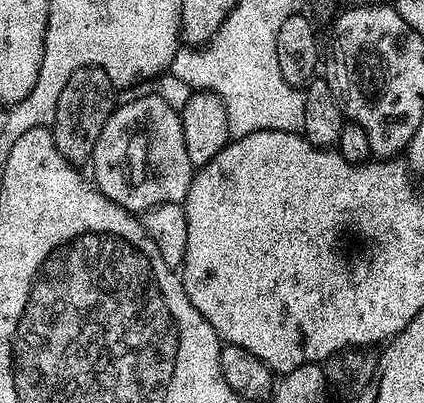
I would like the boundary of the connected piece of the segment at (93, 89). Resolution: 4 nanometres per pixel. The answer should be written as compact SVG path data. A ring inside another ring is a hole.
M81 66L75 72L71 72L71 80L67 80L63 92L59 95L59 104L55 108L55 120L51 127L55 148L59 148L61 155L73 166L84 167L84 162L86 165L92 159L93 149L99 140L99 132L103 132L103 124L107 124L107 120L113 115L114 109L115 87L113 81L107 76L107 72L103 72L103 68Z

